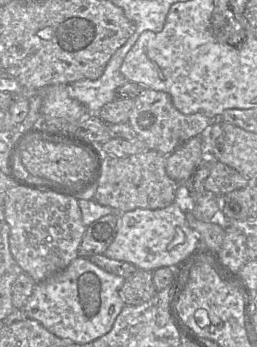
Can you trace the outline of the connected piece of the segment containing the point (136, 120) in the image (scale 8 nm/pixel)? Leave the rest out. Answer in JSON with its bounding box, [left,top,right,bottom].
[129,89,213,155]

